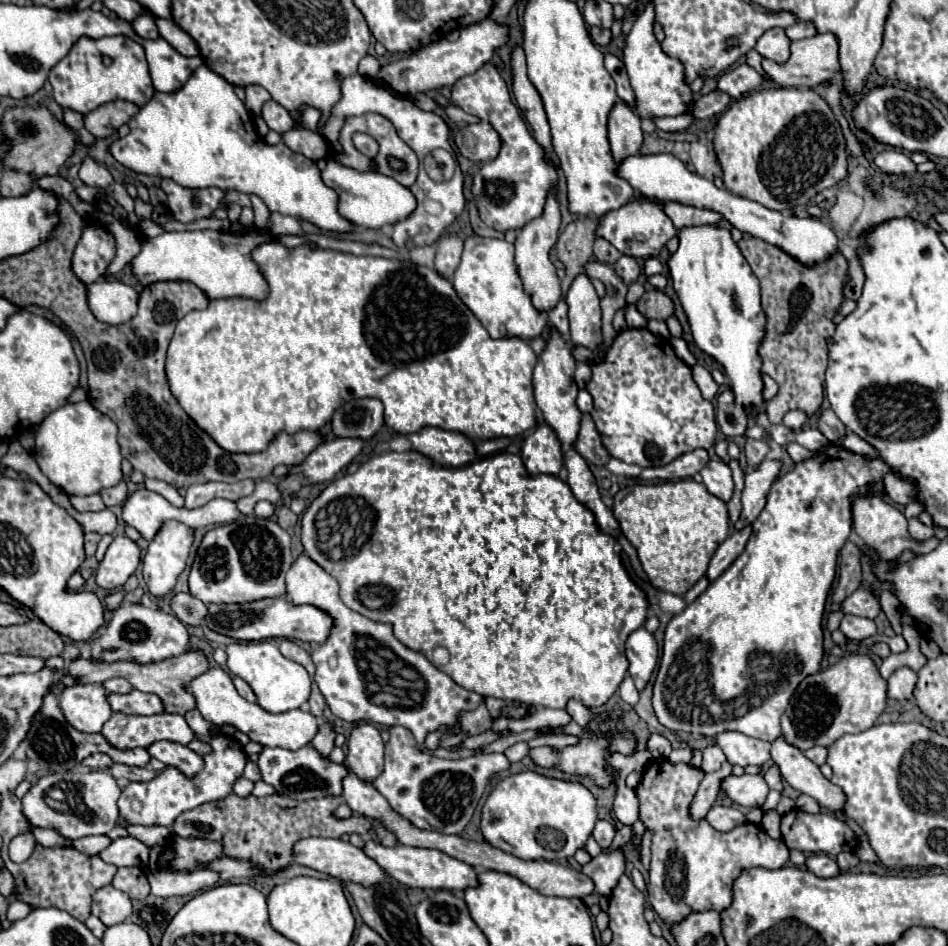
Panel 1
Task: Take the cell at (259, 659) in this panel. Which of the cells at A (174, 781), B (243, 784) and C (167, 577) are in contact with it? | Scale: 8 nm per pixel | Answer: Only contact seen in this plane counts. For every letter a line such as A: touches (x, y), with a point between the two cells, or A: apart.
A: apart
B: apart
C: apart

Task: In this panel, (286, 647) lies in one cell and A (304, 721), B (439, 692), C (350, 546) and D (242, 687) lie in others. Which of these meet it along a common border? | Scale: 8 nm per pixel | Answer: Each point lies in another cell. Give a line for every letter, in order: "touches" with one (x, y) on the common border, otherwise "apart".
A: apart
B: touches (312, 661)
C: apart
D: apart

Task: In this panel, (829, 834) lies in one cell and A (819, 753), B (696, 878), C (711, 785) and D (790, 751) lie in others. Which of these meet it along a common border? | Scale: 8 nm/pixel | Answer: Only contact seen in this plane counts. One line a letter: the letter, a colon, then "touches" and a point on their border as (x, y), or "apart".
A: apart
B: touches (785, 844)
C: apart
D: touches (828, 811)

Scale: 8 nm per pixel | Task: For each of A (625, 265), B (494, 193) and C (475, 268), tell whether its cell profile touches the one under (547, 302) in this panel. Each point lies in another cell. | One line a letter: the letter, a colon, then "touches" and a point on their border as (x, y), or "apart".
A: apart
B: touches (541, 211)
C: touches (523, 283)

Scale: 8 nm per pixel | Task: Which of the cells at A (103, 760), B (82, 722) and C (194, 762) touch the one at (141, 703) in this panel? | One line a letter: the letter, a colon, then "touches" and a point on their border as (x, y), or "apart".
A: apart
B: touches (109, 703)
C: apart

